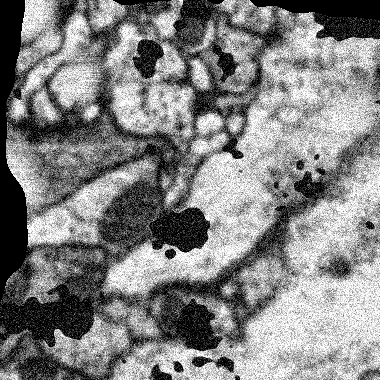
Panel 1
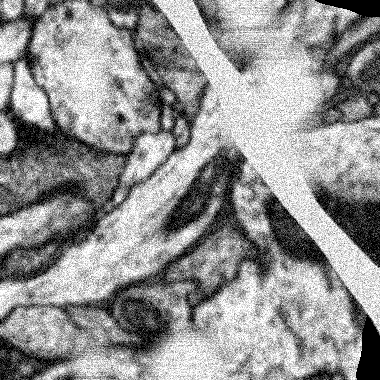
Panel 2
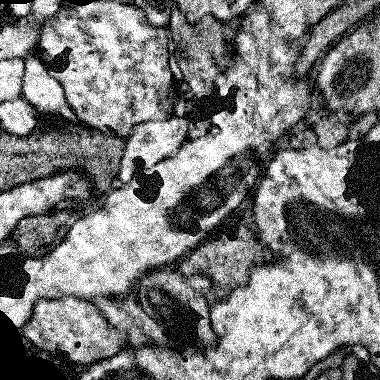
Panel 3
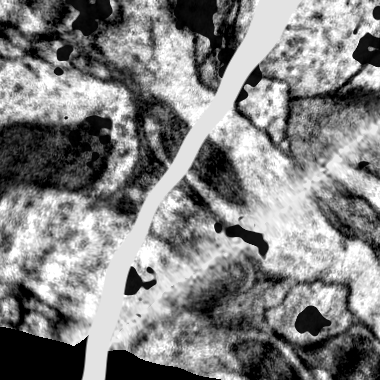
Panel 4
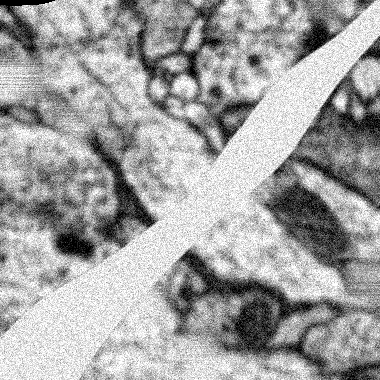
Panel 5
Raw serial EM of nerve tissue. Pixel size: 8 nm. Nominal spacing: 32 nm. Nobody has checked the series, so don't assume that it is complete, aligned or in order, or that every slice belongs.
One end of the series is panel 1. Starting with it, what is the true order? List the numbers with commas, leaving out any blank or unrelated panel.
1, 5, 2, 3, 4

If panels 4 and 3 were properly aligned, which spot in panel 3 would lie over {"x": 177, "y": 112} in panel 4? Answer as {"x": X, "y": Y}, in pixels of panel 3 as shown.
{"x": 223, "y": 162}

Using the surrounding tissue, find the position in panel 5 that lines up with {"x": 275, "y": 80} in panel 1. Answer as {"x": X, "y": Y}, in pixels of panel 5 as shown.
{"x": 124, "y": 45}

